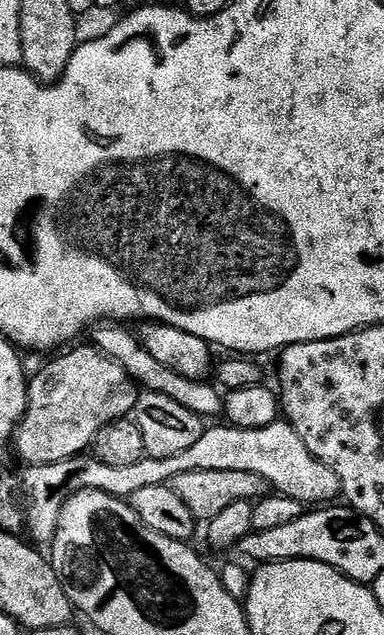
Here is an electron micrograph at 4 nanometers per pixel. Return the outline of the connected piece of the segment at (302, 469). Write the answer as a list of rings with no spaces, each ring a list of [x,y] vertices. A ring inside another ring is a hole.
[[[279,419],[258,429],[237,429],[228,423],[217,424],[221,425],[214,429],[213,426],[206,428],[205,433],[199,435],[199,443],[187,447],[187,451],[182,454],[167,459],[155,459],[146,455],[131,467],[107,467],[107,463],[92,455],[82,455],[72,461],[61,461],[57,465],[26,468],[21,489],[25,492],[25,521],[29,524],[30,533],[28,536],[34,542],[52,542],[57,533],[57,520],[62,507],[62,502],[57,501],[57,492],[69,484],[73,484],[72,488],[77,491],[94,489],[110,493],[113,497],[129,499],[142,487],[169,485],[187,471],[251,471],[251,475],[262,477],[280,496],[295,499],[305,507],[325,507],[341,497],[339,475],[335,475],[331,467],[327,467],[322,461],[315,459],[311,451],[307,451],[307,443],[299,439],[288,421]]]

